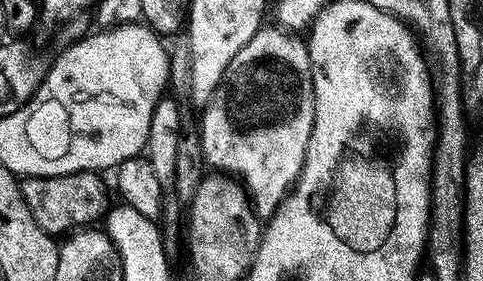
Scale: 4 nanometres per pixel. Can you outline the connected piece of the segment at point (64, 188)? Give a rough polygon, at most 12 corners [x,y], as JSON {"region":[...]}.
{"region":[[99,173],[24,178],[38,228],[64,236],[99,223],[110,201]]}

